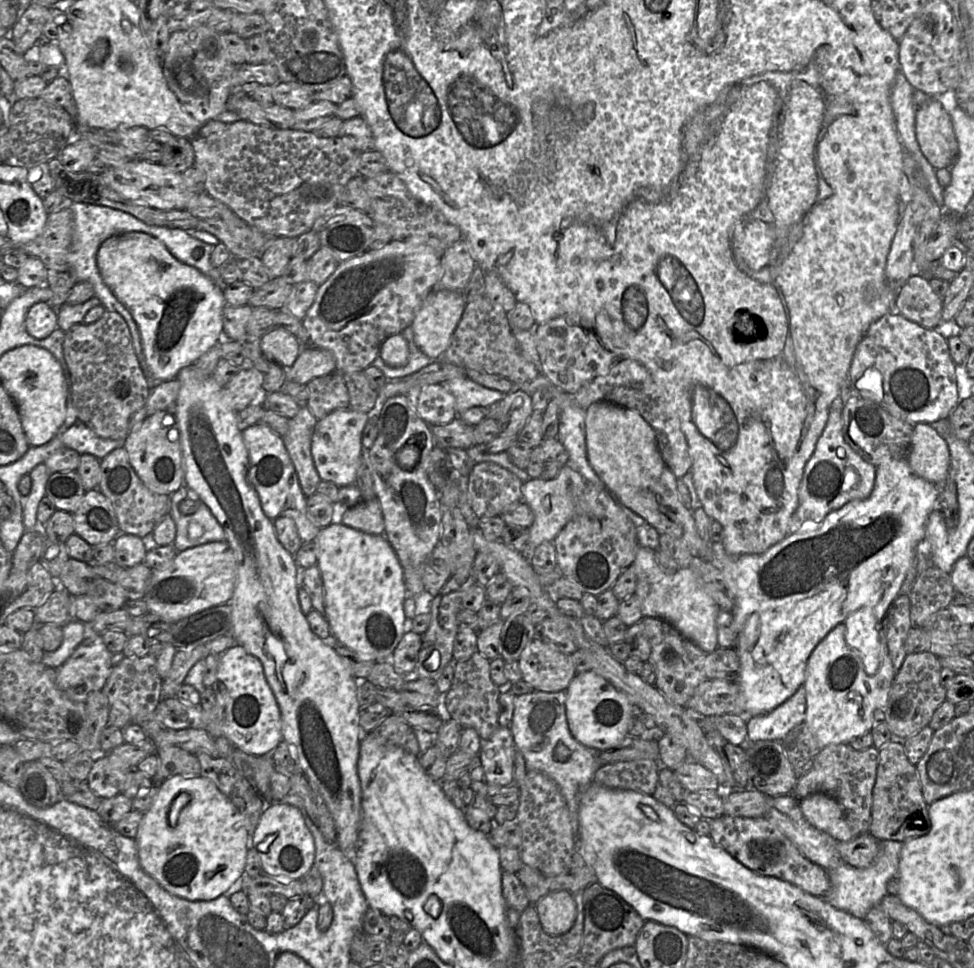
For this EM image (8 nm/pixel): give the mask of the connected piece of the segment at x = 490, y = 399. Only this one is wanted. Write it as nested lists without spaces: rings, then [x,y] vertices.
[[[467,376],[440,384],[455,397],[458,414],[474,406],[489,407],[491,404],[501,401],[506,395],[503,392],[484,387]]]

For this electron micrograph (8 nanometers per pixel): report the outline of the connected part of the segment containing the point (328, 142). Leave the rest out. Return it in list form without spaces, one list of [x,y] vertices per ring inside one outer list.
[[[217,119],[207,121],[198,133],[190,139],[194,151],[194,165],[204,175],[202,189],[213,199],[229,207],[239,218],[250,226],[270,237],[294,237],[311,230],[316,222],[326,213],[339,205],[338,199],[345,185],[356,175],[359,175],[360,152],[348,147],[339,137],[319,137],[312,131],[306,132],[294,129],[273,129],[251,123],[247,120],[238,120],[233,123],[224,123]]]

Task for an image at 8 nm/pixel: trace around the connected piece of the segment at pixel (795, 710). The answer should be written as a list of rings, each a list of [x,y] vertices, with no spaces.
[[[802,685],[789,699],[772,711],[762,715],[747,717],[748,743],[759,741],[782,742],[793,728],[805,721],[805,694],[805,688]]]

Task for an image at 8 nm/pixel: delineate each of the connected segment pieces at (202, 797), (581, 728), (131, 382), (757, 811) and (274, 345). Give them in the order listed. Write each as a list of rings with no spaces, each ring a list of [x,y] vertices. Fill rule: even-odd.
[[[174,775],[160,782],[152,805],[144,813],[135,841],[144,871],[167,892],[185,900],[214,900],[230,893],[245,874],[250,849],[248,819],[211,780],[202,776]],[[182,793],[187,793],[190,801],[180,813],[171,816],[172,803]]]
[[[592,670],[576,674],[565,693],[565,713],[570,733],[576,741],[590,749],[604,751],[621,744],[628,734],[630,720],[642,712],[631,703],[624,692],[615,688],[609,681]]]
[[[106,310],[92,324],[72,326],[65,334],[63,355],[71,376],[77,418],[101,438],[124,440],[131,416],[144,407],[150,393],[124,318]]]
[[[755,789],[735,790],[724,798],[724,815],[732,817],[763,817],[771,805],[772,798]]]
[[[272,329],[261,337],[264,357],[284,368],[294,364],[302,347],[292,333],[283,329]]]

